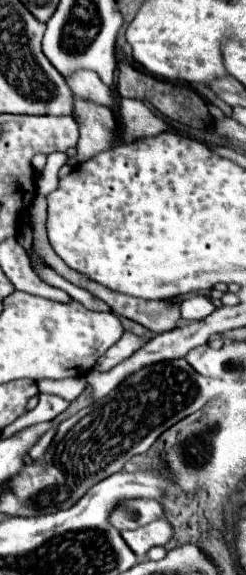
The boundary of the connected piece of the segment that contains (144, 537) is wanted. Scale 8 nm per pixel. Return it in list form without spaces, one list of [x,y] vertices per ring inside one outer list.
[[[157,519],[149,525],[143,525],[133,531],[121,531],[121,537],[137,557],[145,557],[145,553],[151,547],[155,547],[155,545],[163,547],[171,539],[171,527],[167,525],[167,521]]]

